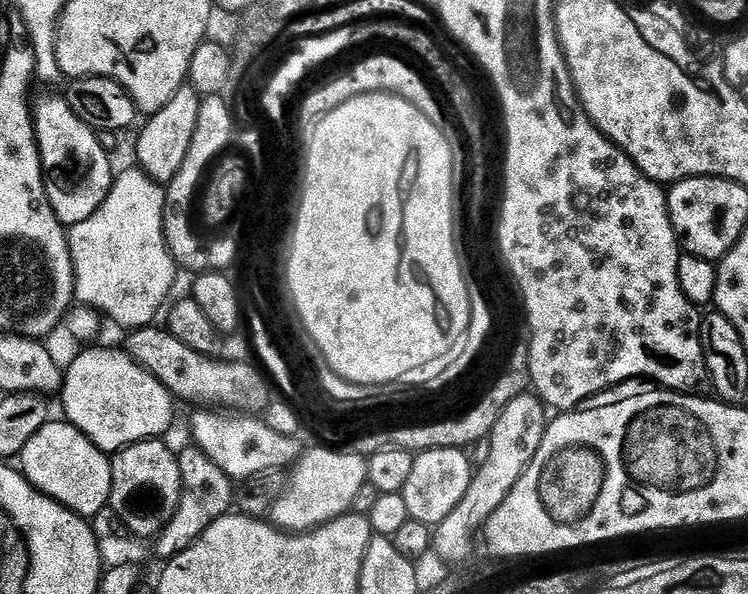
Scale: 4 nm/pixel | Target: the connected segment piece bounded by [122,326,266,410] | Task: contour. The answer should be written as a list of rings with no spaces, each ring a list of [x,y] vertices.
[[[156,327],[131,329],[125,335],[128,337],[122,348],[140,367],[163,382],[173,397],[182,396],[186,400],[200,398],[208,404],[224,402],[223,405],[230,410],[256,410],[265,403],[266,395],[260,389],[264,380],[250,365],[230,364],[230,360],[226,358],[198,354],[198,350],[190,350],[186,342],[178,342],[178,338],[174,338],[167,327]]]

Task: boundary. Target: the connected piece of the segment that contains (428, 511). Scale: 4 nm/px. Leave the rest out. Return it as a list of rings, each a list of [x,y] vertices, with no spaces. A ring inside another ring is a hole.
[[[431,448],[428,452],[419,453],[402,493],[409,517],[433,526],[440,524],[442,518],[446,518],[446,514],[450,514],[450,510],[462,502],[473,475],[474,464],[467,451],[459,448]]]

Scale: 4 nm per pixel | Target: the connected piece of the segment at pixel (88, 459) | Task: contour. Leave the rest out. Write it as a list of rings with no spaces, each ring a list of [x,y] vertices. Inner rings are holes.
[[[49,422],[26,442],[18,457],[24,477],[37,492],[44,492],[51,500],[69,508],[77,516],[93,518],[109,507],[112,485],[112,461],[84,432],[67,422]]]

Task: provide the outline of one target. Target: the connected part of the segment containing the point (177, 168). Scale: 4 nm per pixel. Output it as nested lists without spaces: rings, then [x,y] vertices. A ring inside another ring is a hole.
[[[185,86],[162,106],[162,110],[147,117],[148,125],[139,129],[140,137],[136,140],[136,160],[139,169],[161,186],[171,184],[174,177],[182,170],[188,157],[190,142],[194,142],[194,130],[198,126],[201,97],[191,88]]]

